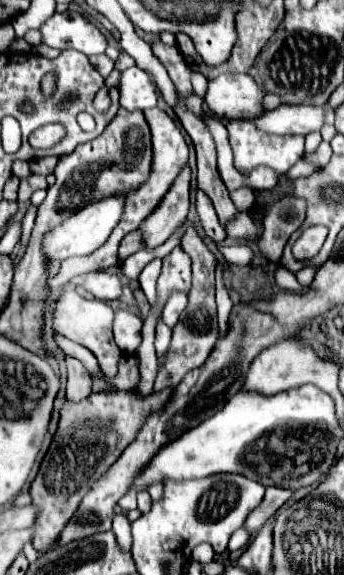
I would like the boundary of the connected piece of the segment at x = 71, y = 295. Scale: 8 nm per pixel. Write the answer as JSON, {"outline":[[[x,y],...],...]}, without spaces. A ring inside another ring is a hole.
{"outline":[[[66,290],[62,298],[56,304],[56,314],[54,314],[54,330],[82,346],[86,346],[100,364],[100,370],[108,380],[112,380],[118,374],[118,362],[122,358],[122,350],[116,346],[114,336],[112,336],[112,318],[114,310],[102,302],[102,300],[86,300],[82,298],[76,290]]]}

